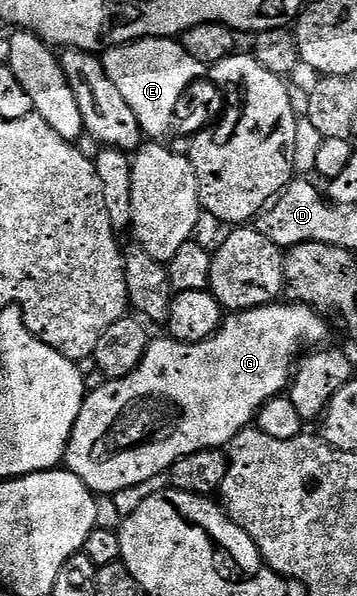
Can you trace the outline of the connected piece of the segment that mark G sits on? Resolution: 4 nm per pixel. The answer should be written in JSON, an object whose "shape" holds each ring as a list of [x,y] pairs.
{"shape":[[[273,304],[270,306],[259,306],[253,310],[241,310],[232,312],[223,319],[222,325],[216,333],[212,334],[206,340],[201,342],[178,342],[171,336],[163,336],[157,340],[149,341],[146,352],[134,368],[125,378],[113,378],[105,381],[105,386],[100,386],[96,391],[89,393],[82,404],[82,412],[78,412],[78,420],[72,429],[72,435],[68,441],[68,451],[64,454],[64,462],[67,469],[71,470],[74,476],[78,476],[88,489],[97,496],[113,496],[119,490],[130,488],[134,485],[140,485],[144,481],[150,480],[159,474],[168,472],[172,469],[180,458],[186,458],[191,454],[198,453],[200,450],[219,450],[227,447],[236,437],[249,429],[256,421],[256,415],[260,413],[261,408],[271,401],[272,398],[279,398],[289,389],[293,380],[293,373],[297,368],[298,359],[301,357],[303,346],[306,348],[316,348],[328,341],[328,326],[325,315],[318,310],[313,310],[311,306],[301,306],[299,304]]]}

